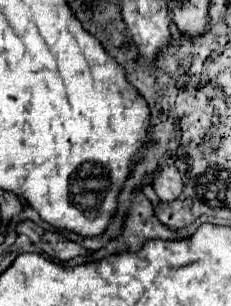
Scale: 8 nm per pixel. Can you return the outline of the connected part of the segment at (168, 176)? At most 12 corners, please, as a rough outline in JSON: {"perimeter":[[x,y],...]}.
{"perimeter":[[164,166],[154,178],[160,202],[174,202],[184,188],[176,168]]}

